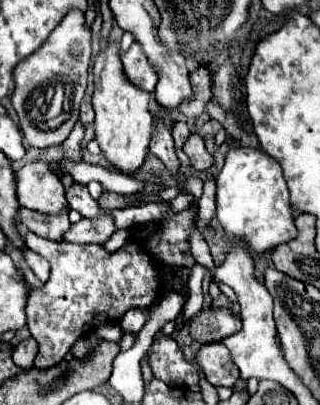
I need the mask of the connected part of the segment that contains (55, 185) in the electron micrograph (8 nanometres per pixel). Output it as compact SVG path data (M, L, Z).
M43 161L29 163L19 171L17 199L21 207L47 215L59 215L67 209L63 183L57 175L49 173Z

